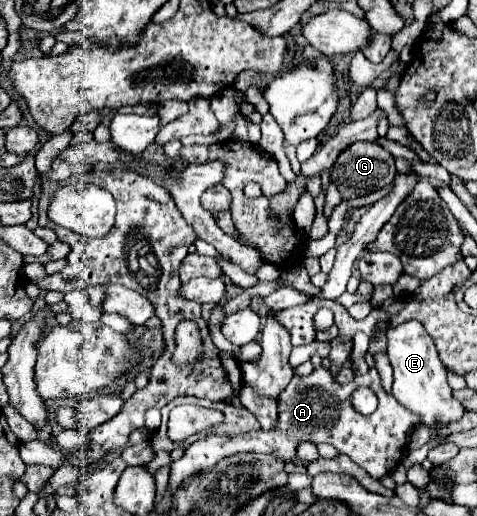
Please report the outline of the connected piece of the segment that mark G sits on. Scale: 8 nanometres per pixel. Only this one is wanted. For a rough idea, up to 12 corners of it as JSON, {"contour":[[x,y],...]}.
{"contour":[[355,142],[331,168],[343,200],[389,186],[395,158]]}

